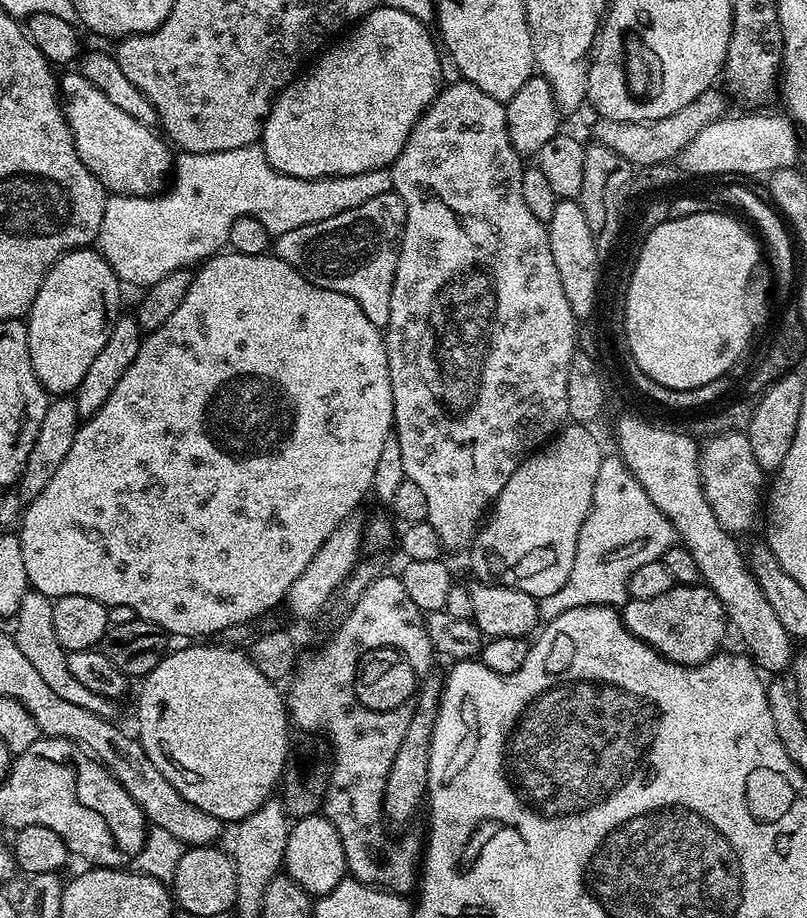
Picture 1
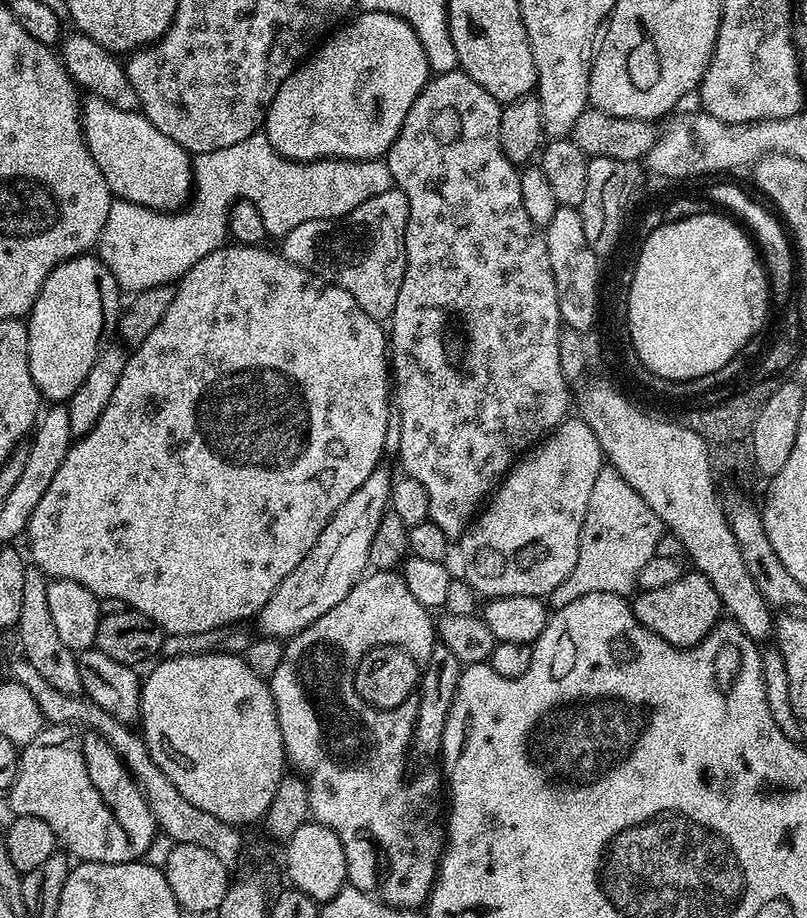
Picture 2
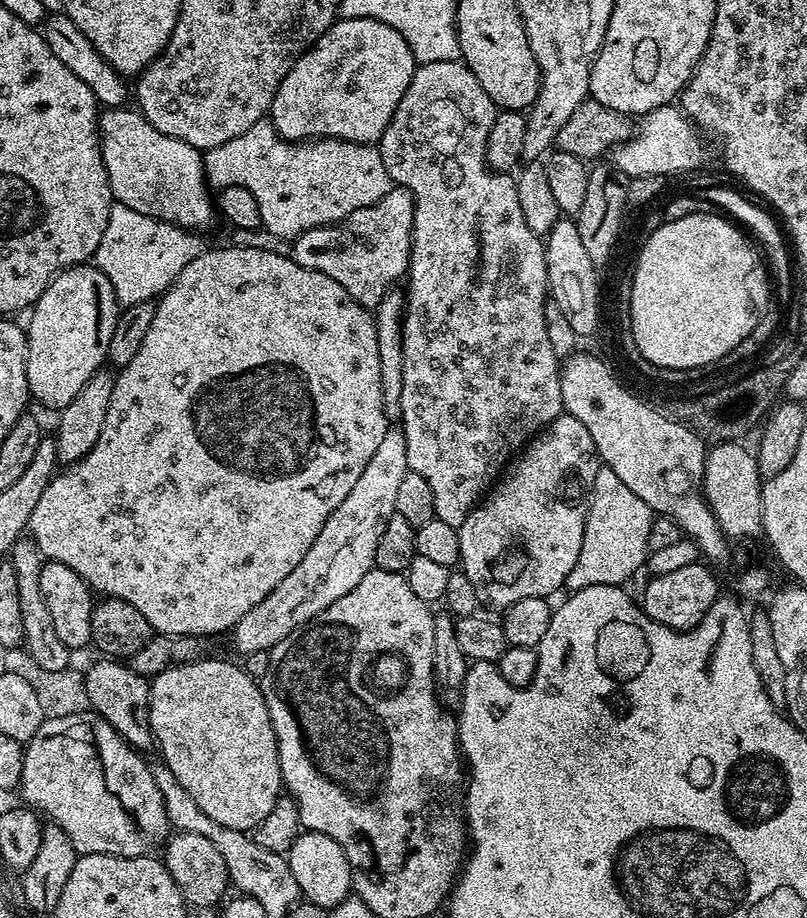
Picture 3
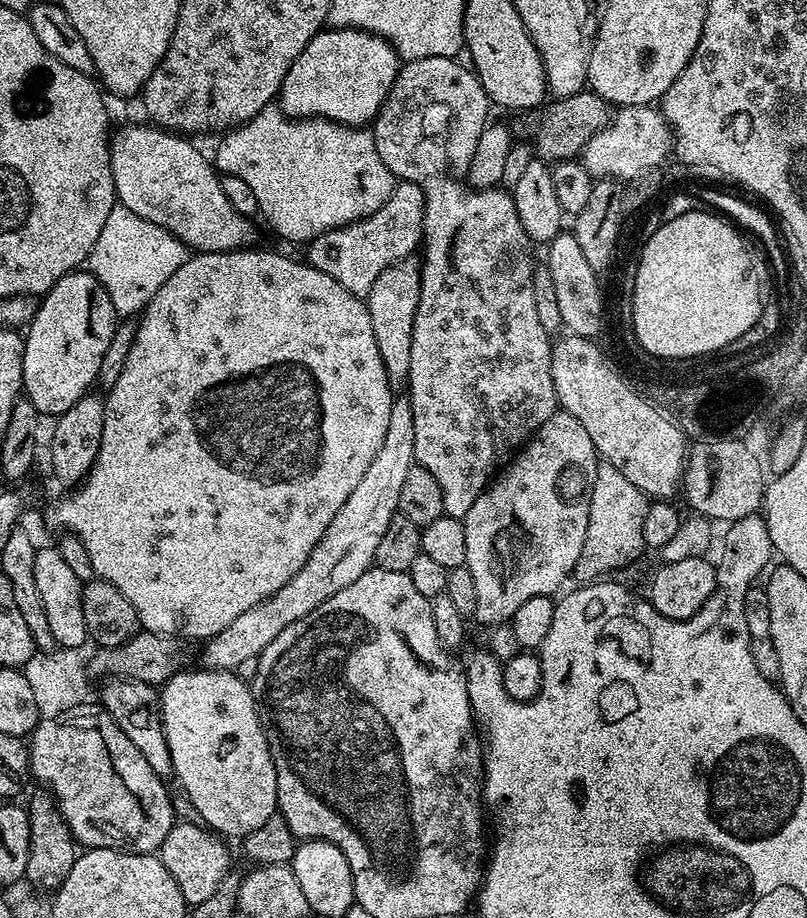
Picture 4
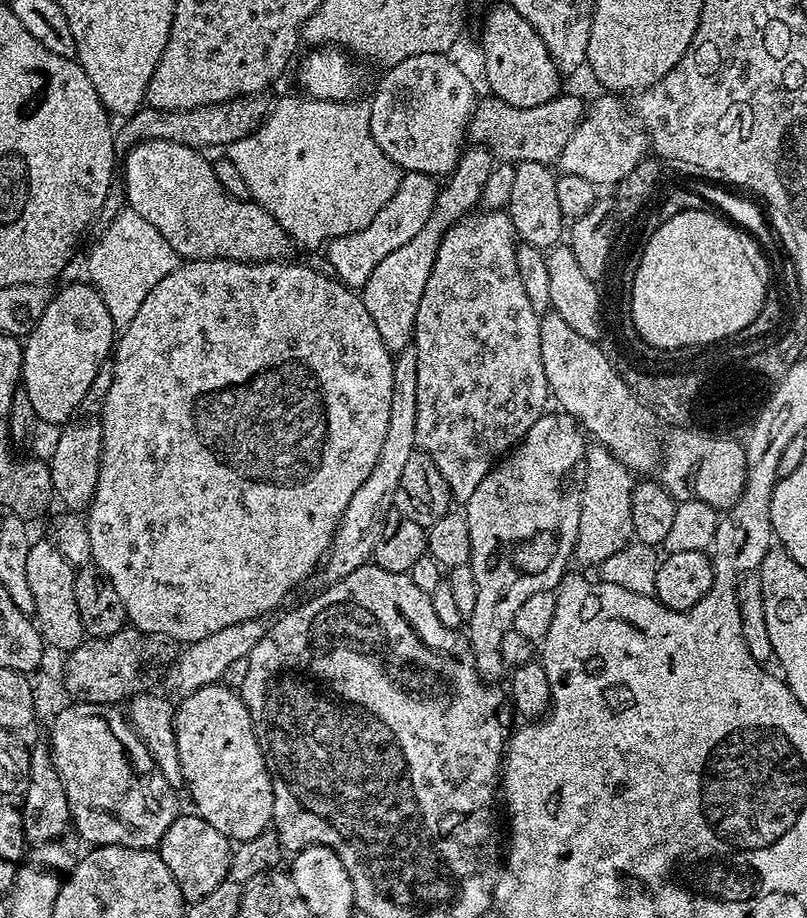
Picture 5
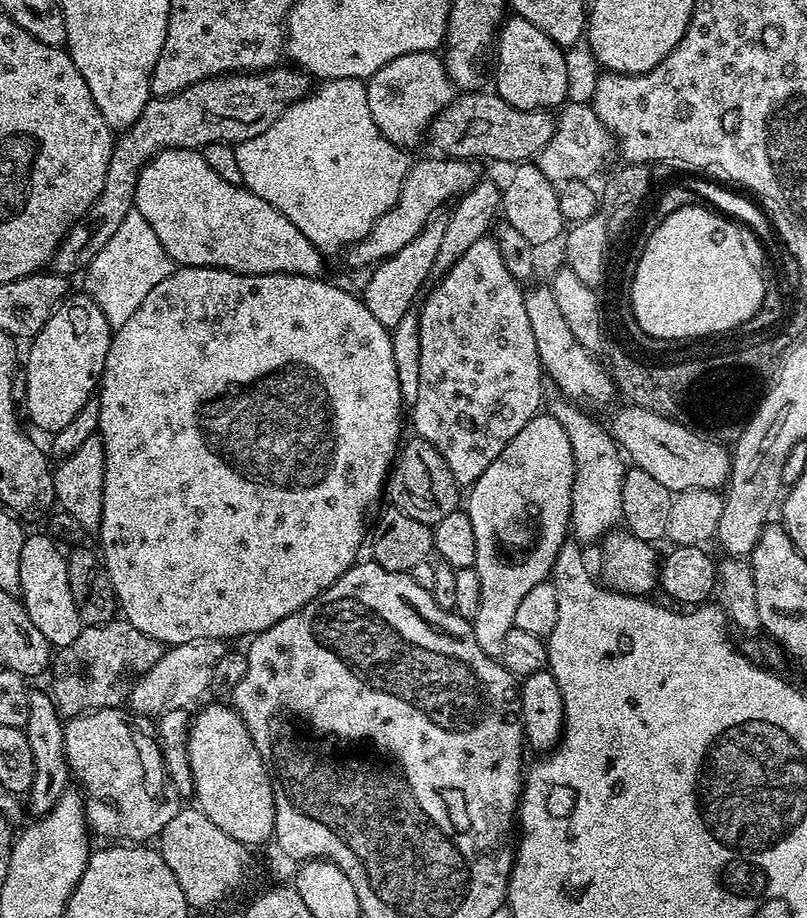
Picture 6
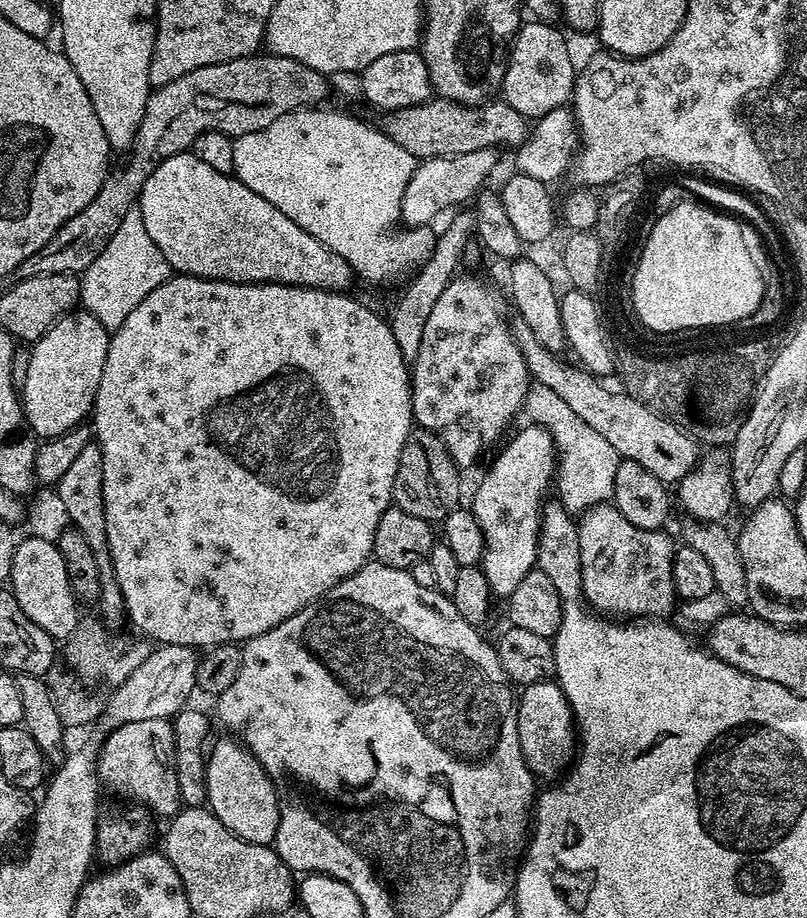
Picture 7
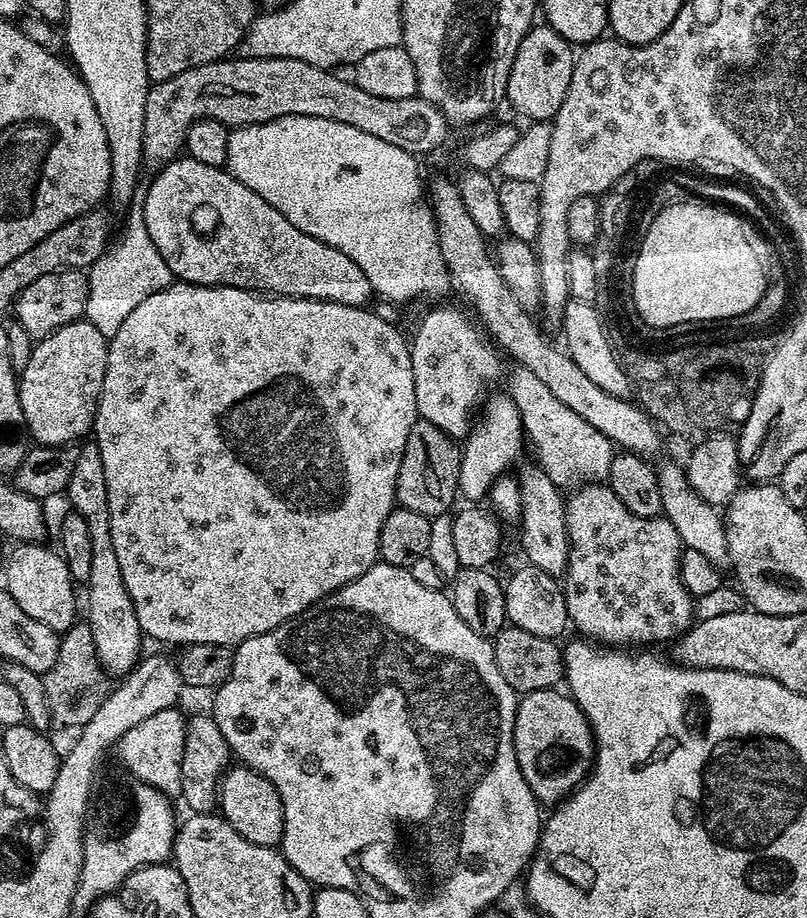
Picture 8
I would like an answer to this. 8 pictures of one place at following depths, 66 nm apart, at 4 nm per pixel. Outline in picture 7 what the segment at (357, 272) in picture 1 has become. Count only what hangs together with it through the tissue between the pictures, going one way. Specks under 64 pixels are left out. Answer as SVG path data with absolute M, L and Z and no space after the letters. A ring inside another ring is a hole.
M487 148L470 150L470 154L419 161L402 198L401 221L410 228L431 225L431 220L440 212L440 192L444 196L453 196L456 200L464 200L467 196L475 197L485 187L484 179L495 170L496 155L497 149Z

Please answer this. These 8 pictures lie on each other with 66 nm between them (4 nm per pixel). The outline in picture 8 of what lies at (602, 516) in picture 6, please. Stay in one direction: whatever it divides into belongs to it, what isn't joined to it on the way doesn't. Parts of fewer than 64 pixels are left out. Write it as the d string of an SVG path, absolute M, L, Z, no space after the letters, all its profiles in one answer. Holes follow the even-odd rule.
M519 366L513 369L513 372L509 376L507 373L506 376L506 395L512 399L514 406L518 406L524 435L531 443L532 440L536 443L535 459L550 478L550 482L564 490L567 489L567 484L579 486L589 482L607 481L614 455L612 441L608 440L601 430L596 430L586 422L585 418L570 410L533 371Z

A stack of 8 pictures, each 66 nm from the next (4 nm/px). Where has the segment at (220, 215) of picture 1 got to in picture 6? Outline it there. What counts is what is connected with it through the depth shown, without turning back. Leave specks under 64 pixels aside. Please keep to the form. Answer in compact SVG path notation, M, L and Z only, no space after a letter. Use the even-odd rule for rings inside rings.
M342 78L325 80L320 89L309 91L303 100L294 102L276 119L270 130L262 130L258 138L243 140L235 145L238 170L242 170L243 187L258 194L274 206L322 254L347 249L366 236L369 230L398 202L402 182L410 167L409 153L397 148L380 133L370 114L368 85L363 80ZM138 211L126 214L122 226L110 237L110 242L94 254L94 262L90 262L83 277L88 287L87 299L106 314L106 322L113 330L121 328L125 322L142 306L146 294L162 282L174 271L174 262L166 254L166 250L158 242L154 230L150 230L150 222L142 218Z

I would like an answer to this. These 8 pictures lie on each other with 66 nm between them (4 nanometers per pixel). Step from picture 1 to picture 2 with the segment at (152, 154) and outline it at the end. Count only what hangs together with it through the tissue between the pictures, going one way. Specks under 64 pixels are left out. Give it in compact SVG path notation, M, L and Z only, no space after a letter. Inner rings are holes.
M89 95L83 101L80 125L84 128L84 141L106 178L108 189L117 200L125 200L155 212L180 212L189 203L194 191L192 183L192 156L174 138L166 138L158 126L154 126L139 111L127 112L110 106L110 102Z

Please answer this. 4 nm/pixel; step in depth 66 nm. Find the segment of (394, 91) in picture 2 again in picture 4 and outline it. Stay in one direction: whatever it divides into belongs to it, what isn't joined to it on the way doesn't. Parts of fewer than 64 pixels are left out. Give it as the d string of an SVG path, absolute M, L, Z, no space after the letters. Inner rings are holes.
M328 26L310 38L310 42L306 42L302 54L294 58L294 66L286 70L286 78L280 83L278 103L280 109L293 120L319 118L332 120L336 124L368 126L375 121L381 106L386 102L401 67L400 55L392 49L392 44L373 32Z

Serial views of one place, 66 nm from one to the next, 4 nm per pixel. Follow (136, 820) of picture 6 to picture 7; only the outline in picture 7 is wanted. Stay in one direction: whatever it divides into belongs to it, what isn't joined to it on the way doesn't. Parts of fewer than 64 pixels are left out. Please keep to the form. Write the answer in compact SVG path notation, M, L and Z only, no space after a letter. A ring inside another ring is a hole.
M150 718L146 722L126 722L105 735L100 746L98 775L105 789L113 788L121 797L131 798L144 806L149 804L158 815L164 816L163 818L171 818L182 807L175 759L176 743L172 733L172 724L168 720Z

